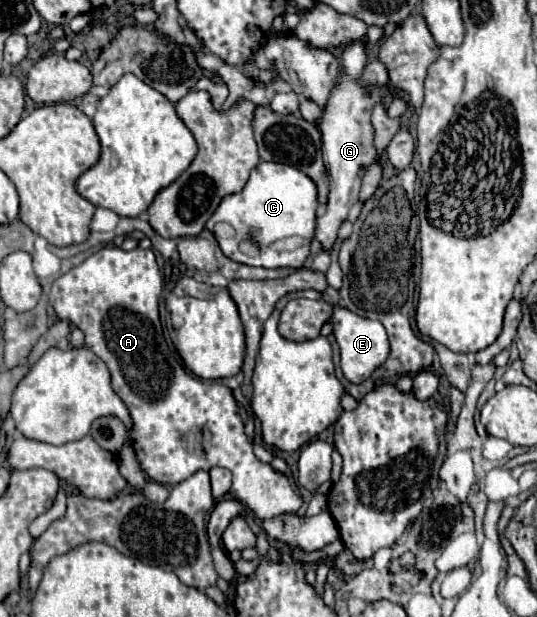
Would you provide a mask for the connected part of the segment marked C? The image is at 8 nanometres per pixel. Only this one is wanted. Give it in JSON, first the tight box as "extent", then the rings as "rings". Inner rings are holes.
{"extent":[207,161,317,267],"rings":[[[261,161],[257,167],[251,169],[251,177],[243,191],[227,195],[221,199],[219,207],[207,221],[207,229],[213,231],[215,223],[229,223],[237,229],[247,227],[253,239],[265,247],[275,241],[283,241],[287,237],[295,237],[299,245],[297,251],[273,251],[273,261],[281,261],[275,267],[303,267],[309,255],[309,241],[315,233],[315,209],[317,209],[317,187],[315,183],[301,173],[299,169],[277,163],[277,161]],[[297,255],[297,257],[295,257]]]}

